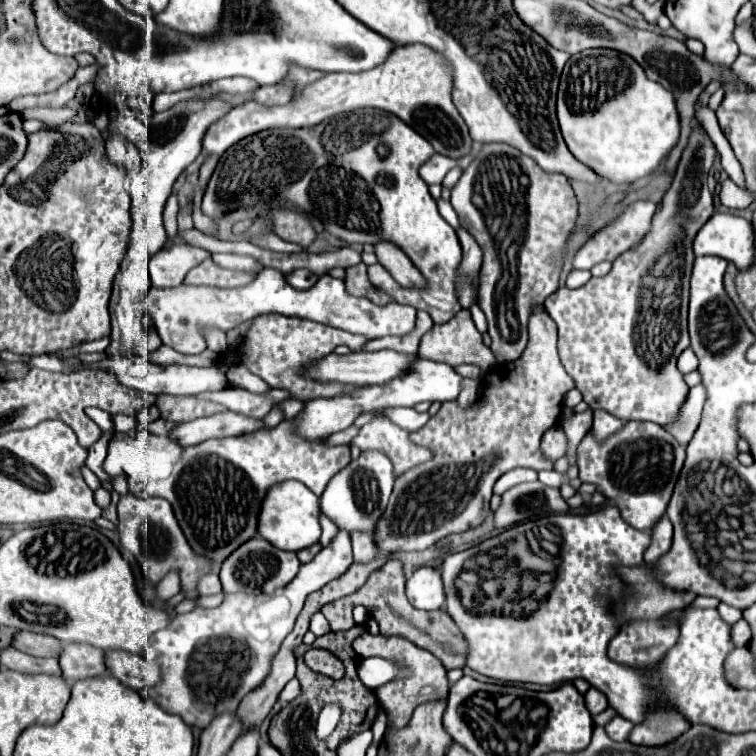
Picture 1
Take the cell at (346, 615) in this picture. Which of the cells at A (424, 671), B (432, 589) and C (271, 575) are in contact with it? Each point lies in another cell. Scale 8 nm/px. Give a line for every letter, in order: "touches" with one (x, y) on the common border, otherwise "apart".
A: touches (417, 647)
B: touches (413, 605)
C: apart

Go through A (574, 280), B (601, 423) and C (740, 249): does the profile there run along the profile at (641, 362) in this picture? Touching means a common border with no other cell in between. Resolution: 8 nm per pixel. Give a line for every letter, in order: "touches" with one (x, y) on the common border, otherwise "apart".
A: touches (579, 286)
B: touches (611, 413)
C: touches (697, 232)

